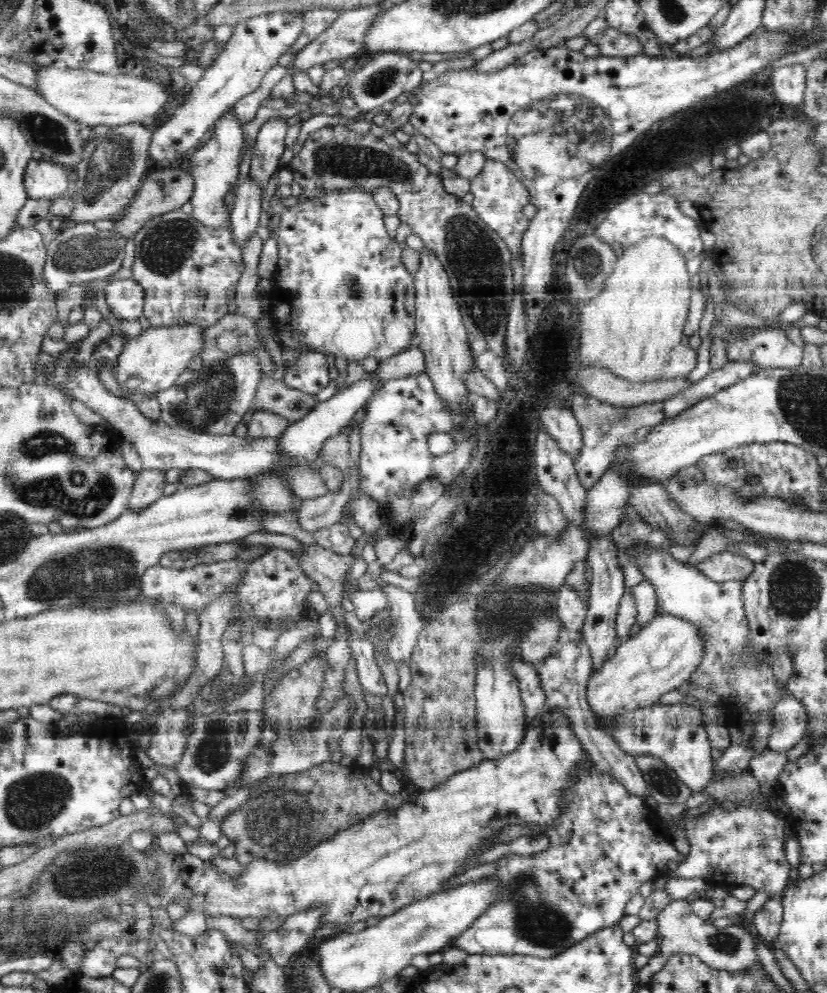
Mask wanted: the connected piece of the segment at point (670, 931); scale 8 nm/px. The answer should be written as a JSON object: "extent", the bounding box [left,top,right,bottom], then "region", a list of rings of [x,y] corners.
{"extent":[656,899,762,972],"region":[[[688,899],[673,900],[656,920],[661,938],[658,954],[668,957],[676,954],[696,955],[700,961],[718,971],[744,972],[762,967],[756,949],[757,940],[751,933],[736,924],[716,929],[713,924],[707,924],[692,911]]]}

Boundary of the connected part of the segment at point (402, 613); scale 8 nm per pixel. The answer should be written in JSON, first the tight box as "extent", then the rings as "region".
{"extent":[376,577,425,666],"region":[[[380,577],[376,587],[386,593],[388,609],[394,623],[394,636],[388,642],[388,654],[395,663],[402,662],[409,666],[418,635],[425,624],[416,610],[414,595],[401,587],[382,583]]]}

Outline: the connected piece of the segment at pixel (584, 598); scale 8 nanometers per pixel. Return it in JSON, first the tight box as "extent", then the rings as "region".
{"extent":[557,585,589,634],"region":[[[564,585],[557,593],[557,613],[563,626],[572,634],[580,632],[587,615],[589,592],[578,594],[573,588]]]}

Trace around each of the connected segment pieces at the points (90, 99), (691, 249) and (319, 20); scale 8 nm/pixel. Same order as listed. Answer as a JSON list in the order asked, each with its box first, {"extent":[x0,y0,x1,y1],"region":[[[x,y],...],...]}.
[{"extent":[34,61,172,127],"region":[[[60,61],[48,67],[42,66],[37,72],[34,91],[42,95],[52,107],[80,121],[83,126],[105,124],[112,127],[130,122],[142,123],[146,118],[155,117],[172,100],[172,92],[162,82],[144,76],[70,69]]]},{"extent":[593,192,705,261],"region":[[[638,192],[620,204],[616,204],[606,218],[596,227],[593,235],[603,240],[608,246],[620,245],[623,249],[630,248],[632,244],[638,244],[644,238],[655,236],[656,238],[665,238],[670,244],[673,244],[685,258],[686,261],[700,256],[705,248],[700,239],[701,224],[691,217],[684,215],[679,210],[680,202],[674,199],[674,196],[668,194],[646,194]]]},{"extent":[288,8,344,53],"region":[[[312,8],[304,13],[304,23],[302,24],[302,34],[298,36],[296,42],[290,46],[288,53],[298,53],[303,50],[310,41],[313,41],[319,34],[322,34],[336,17],[344,10],[334,10],[332,8]]]}]

